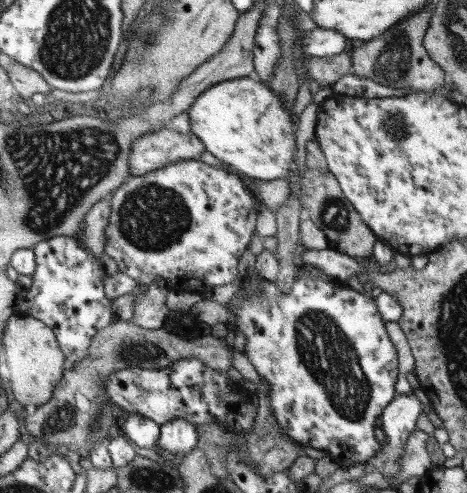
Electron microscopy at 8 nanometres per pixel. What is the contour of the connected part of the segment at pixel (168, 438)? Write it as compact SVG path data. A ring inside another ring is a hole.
M175 418L161 425L159 449L165 449L183 458L195 450L197 444L199 444L199 430L194 422L185 418Z

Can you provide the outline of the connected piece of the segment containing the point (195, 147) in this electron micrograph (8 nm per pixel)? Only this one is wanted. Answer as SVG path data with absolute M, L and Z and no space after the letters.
M167 123L165 128L133 141L130 178L166 167L169 162L198 160L205 151L205 143L193 131L181 133Z

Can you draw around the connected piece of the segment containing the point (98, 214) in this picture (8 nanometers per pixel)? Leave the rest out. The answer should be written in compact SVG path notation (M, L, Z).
M113 194L107 195L107 197L95 203L95 206L86 216L86 228L83 233L85 236L84 248L94 254L96 258L99 253L105 254L105 229L107 229L111 218L112 196Z

